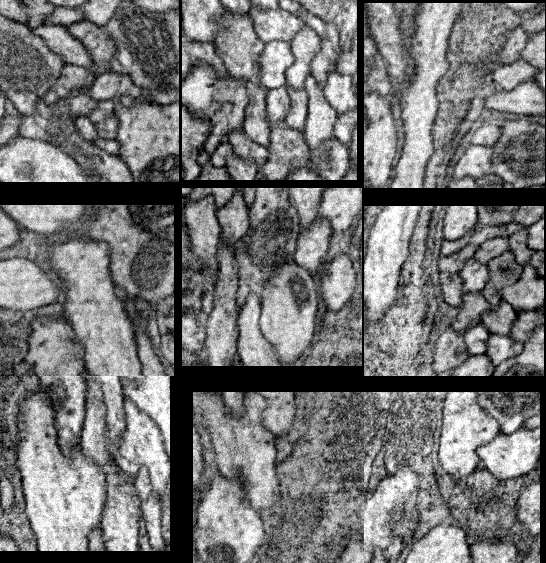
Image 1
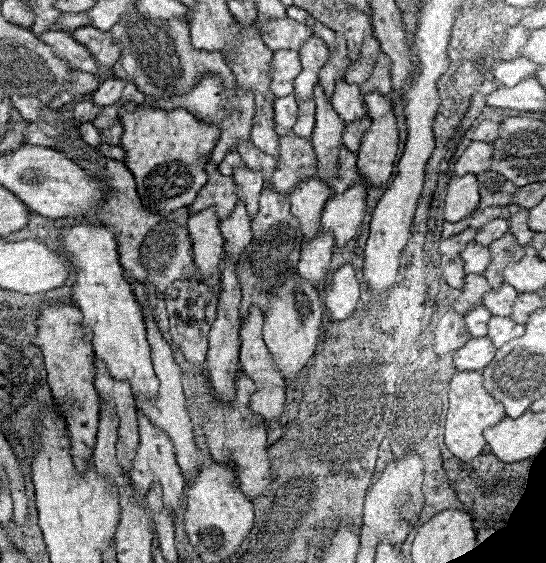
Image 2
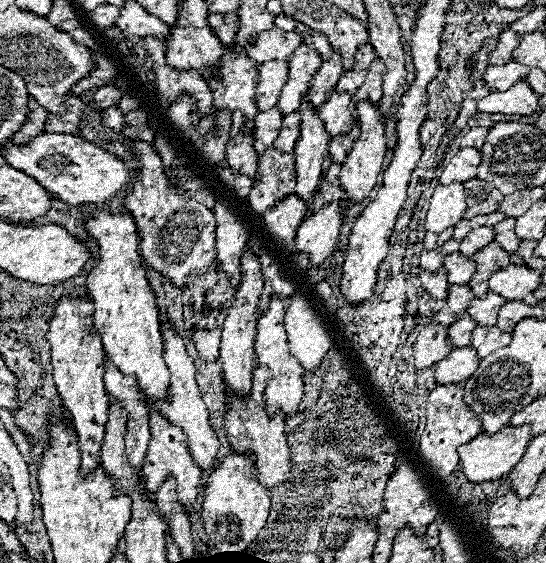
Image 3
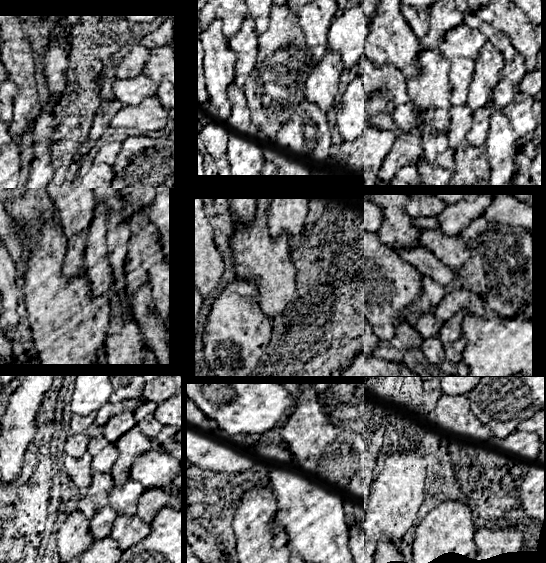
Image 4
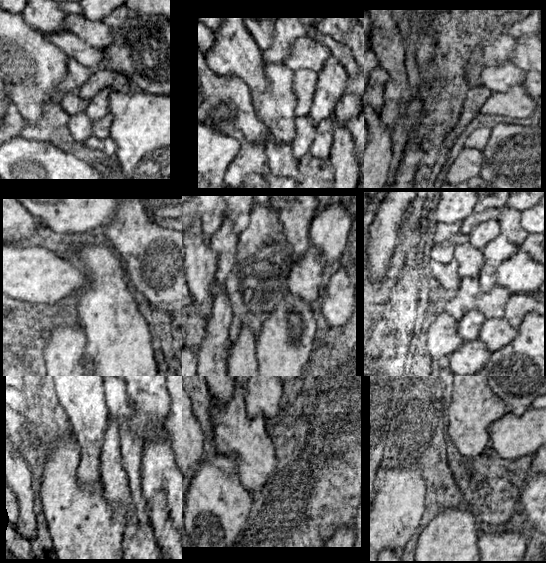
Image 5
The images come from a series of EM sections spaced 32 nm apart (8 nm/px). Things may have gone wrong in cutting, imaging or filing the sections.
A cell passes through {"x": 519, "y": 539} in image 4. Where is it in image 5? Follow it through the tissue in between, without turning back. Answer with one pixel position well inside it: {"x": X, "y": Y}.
{"x": 499, "y": 555}

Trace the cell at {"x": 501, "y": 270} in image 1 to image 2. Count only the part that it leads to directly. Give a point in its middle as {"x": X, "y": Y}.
{"x": 504, "y": 252}

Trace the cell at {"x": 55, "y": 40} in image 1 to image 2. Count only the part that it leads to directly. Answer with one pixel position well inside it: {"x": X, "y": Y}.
{"x": 64, "y": 46}

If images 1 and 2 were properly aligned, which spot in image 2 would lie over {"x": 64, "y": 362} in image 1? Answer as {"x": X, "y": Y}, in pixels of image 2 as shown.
{"x": 72, "y": 345}

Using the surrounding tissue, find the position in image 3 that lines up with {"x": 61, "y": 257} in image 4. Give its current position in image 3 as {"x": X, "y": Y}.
{"x": 76, "y": 463}

